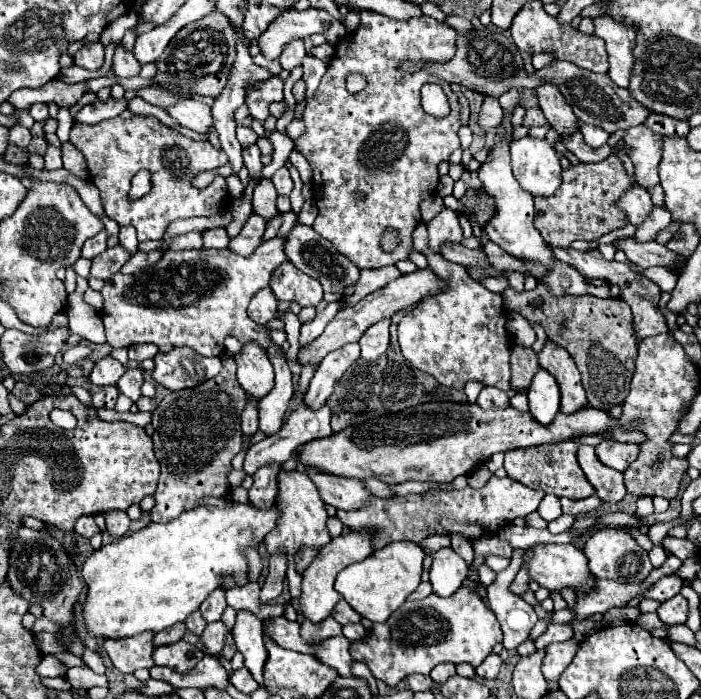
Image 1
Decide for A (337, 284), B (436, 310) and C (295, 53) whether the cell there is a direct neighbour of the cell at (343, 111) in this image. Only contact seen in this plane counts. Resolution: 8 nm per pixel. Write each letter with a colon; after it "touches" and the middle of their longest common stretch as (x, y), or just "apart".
A: touches (335, 248)
B: touches (412, 233)
C: apart

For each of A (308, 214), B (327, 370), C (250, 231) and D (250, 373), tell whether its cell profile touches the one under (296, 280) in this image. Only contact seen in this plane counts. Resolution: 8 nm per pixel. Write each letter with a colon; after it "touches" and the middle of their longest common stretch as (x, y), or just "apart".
A: apart
B: apart
C: apart
D: apart

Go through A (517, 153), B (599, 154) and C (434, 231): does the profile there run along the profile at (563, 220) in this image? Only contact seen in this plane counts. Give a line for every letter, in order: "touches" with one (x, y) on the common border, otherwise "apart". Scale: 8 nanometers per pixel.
A: touches (555, 192)
B: touches (598, 161)
C: apart

